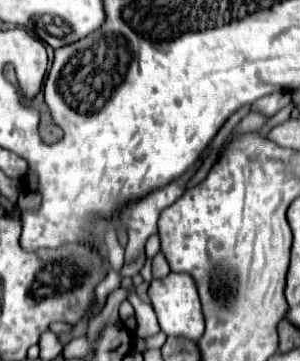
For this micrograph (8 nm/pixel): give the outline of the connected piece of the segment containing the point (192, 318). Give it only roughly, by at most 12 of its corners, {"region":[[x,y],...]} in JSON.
{"region":[[158,253],[148,289],[168,337],[198,341],[204,317],[196,283],[170,273]]}

